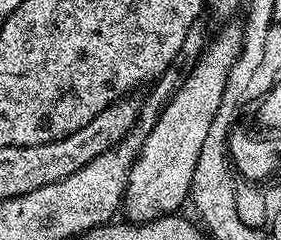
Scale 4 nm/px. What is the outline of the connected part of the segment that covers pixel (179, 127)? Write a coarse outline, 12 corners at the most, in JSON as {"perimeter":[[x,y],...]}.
{"perimeter":[[223,26],[129,173],[132,223],[189,200],[198,155],[244,48]]}

